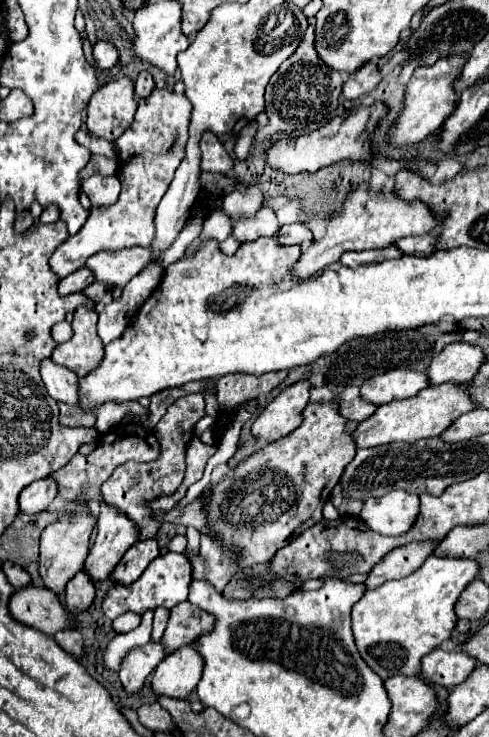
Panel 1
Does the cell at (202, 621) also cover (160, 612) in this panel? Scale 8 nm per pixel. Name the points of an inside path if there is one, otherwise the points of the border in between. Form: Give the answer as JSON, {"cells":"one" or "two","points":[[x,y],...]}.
{"cells":"two","points":[[161,641],[162,636],[164,636],[164,632],[166,631],[166,626],[168,626],[168,620],[170,619],[170,609]]}

